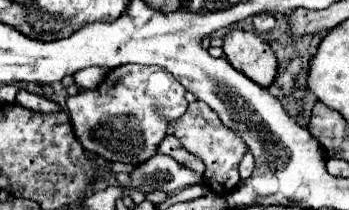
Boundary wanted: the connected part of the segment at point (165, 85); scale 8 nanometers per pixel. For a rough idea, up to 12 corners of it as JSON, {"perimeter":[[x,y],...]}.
{"perimeter":[[156,66],[110,70],[66,98],[84,150],[156,154],[186,88]]}

